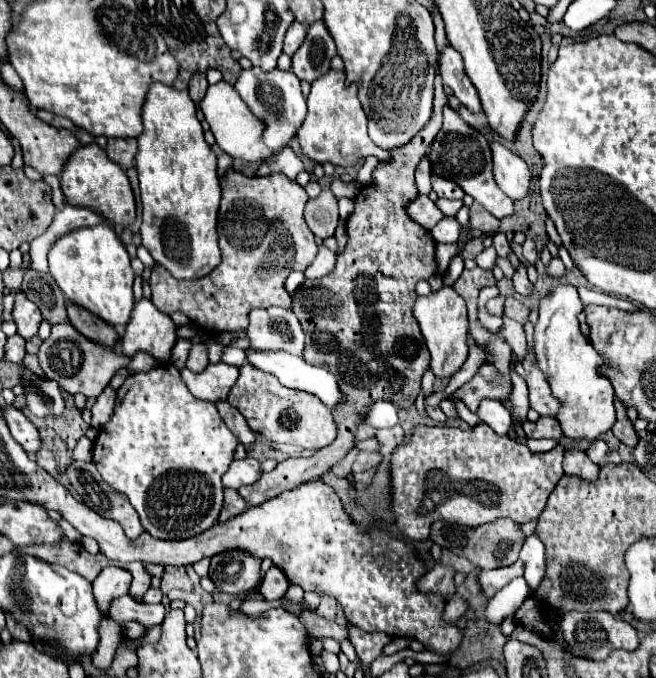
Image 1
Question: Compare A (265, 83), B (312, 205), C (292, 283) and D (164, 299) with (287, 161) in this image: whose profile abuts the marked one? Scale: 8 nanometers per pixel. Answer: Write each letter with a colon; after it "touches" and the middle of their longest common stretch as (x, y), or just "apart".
A: touches (280, 149)
B: apart
C: apart
D: touches (278, 172)

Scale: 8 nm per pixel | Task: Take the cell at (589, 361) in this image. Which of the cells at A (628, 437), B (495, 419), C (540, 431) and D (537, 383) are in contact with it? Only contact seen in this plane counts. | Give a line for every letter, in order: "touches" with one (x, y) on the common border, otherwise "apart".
A: touches (615, 413)
B: apart
C: touches (560, 427)
D: touches (549, 387)

